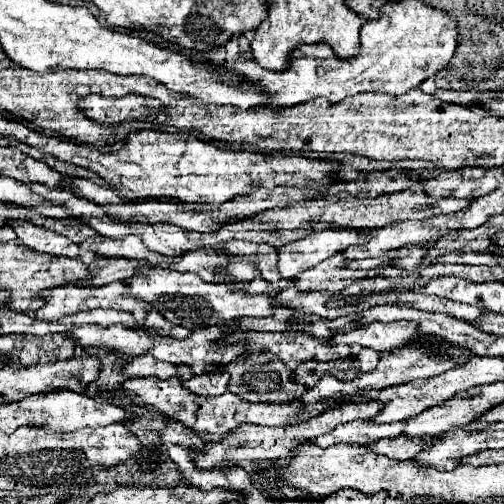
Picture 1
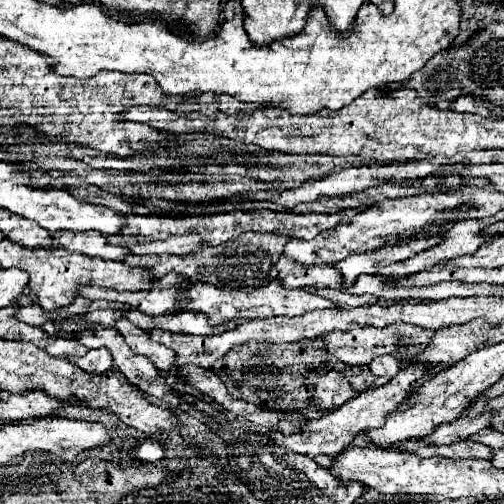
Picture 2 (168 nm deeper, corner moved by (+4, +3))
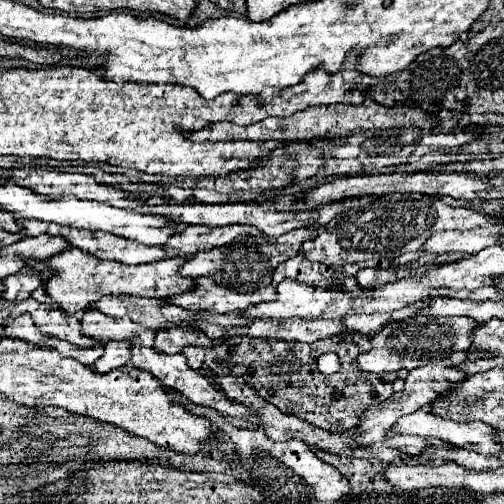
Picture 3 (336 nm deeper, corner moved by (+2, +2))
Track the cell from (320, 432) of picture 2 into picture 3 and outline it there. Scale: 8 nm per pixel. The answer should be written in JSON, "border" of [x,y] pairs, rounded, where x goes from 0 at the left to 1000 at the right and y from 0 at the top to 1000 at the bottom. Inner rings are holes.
{"border":[[[907,698],[883,714],[871,714],[871,718],[859,718],[851,726],[835,726],[835,730],[823,730],[812,738],[808,754],[804,754],[804,774],[800,778],[784,778],[780,790],[748,802],[748,806],[736,806],[724,825],[716,829],[716,841],[712,841],[712,853],[716,861],[704,861],[700,869],[708,873],[708,881],[740,881],[740,877],[752,877],[764,857],[804,821],[815,821],[815,817],[827,817],[835,813],[839,806],[855,802],[863,790],[871,790],[879,778],[887,778],[887,762],[907,762],[915,754],[927,750],[923,738],[915,738],[907,726],[919,722],[919,714],[942,714],[942,706],[966,706],[966,702],[950,702],[950,698]]]}

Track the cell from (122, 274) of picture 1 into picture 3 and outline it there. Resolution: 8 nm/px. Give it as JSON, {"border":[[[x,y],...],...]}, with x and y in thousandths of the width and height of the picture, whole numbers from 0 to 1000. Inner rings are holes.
{"border":[[[601,452],[601,456],[585,456],[585,460],[569,460],[565,468],[554,472],[478,472],[474,480],[458,484],[458,488],[442,488],[442,492],[427,492],[415,500],[399,500],[383,512],[371,512],[371,520],[359,528],[359,544],[379,548],[379,552],[395,552],[395,548],[415,548],[427,552],[438,567],[458,571],[458,575],[474,575],[474,579],[502,579],[514,575],[522,567],[534,567],[546,544],[546,532],[589,508],[593,492],[601,480],[621,476],[633,464],[629,452]]]}

